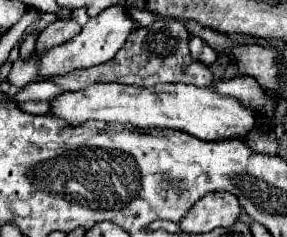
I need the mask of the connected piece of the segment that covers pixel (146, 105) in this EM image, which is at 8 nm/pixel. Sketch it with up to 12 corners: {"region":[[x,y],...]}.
{"region":[[95,83],[49,101],[67,125],[243,139],[257,123],[195,85]]}

